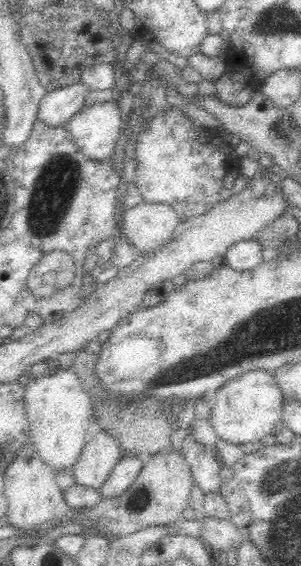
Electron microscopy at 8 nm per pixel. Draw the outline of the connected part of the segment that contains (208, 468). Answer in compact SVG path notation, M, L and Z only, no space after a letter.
M186 438L181 446L181 451L186 456L188 466L192 469L197 489L202 489L204 495L218 493L223 484L221 475L224 471L213 460L213 449L198 444L194 439Z

